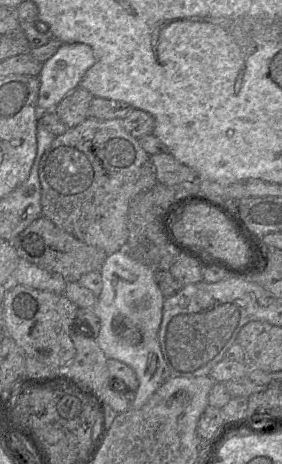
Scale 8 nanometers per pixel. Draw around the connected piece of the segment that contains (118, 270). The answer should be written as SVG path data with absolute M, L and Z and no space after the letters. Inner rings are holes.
M124 250L109 255L100 270L103 288L93 307L100 321L96 341L108 359L127 364L137 374L139 386L129 409L141 408L168 379L168 367L159 342L166 298L156 283L155 272L156 269L132 258Z

